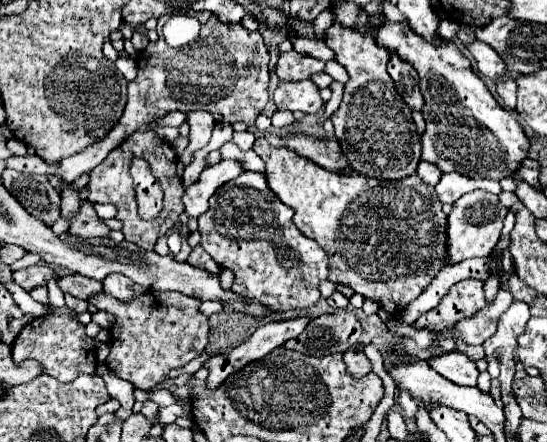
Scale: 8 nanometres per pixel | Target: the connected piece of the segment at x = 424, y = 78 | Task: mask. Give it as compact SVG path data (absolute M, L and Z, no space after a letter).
M382 21L378 31L372 31L374 41L386 47L398 57L412 63L420 75L420 91L424 97L422 115L426 119L426 131L422 135L422 161L434 163L442 173L458 171L474 179L494 179L512 175L528 153L528 139L522 125L502 109L488 91L486 83L472 71L470 61L460 49L442 37L426 41L416 35L408 23Z

